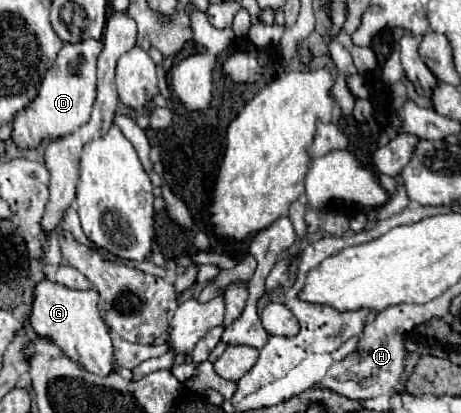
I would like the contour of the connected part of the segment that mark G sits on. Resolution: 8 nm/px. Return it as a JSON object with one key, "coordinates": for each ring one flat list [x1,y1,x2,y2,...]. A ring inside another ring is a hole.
{"coordinates":[[43,278,41,282,37,282,33,292,29,324,37,334,49,336,71,360,83,364,87,372,105,378,113,370,111,336,109,328,101,318,97,302,99,302,99,292,95,288,73,290]]}

